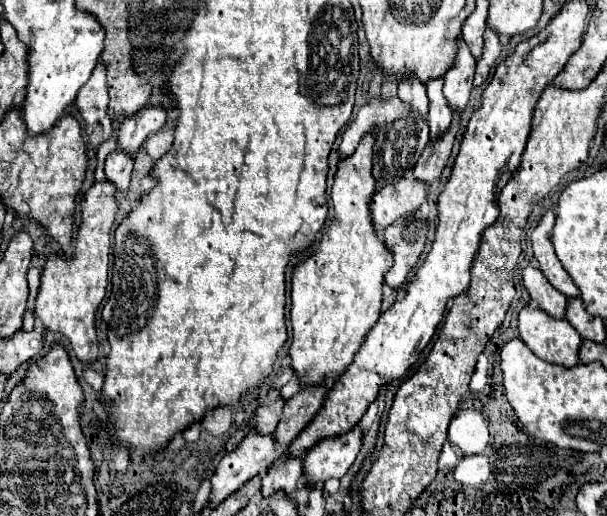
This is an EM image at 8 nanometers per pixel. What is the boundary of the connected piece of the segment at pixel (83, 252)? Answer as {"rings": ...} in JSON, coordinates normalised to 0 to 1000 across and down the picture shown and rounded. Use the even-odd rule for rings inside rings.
{"rings":[[[158,353],[138,376],[132,391],[135,426],[129,438],[119,500],[86,496],[76,508],[69,523],[66,562],[59,574],[56,612],[66,620],[76,643],[96,643],[109,651],[132,702],[155,702],[161,694],[155,612],[175,574],[178,554],[185,430],[194,415],[194,388],[188,384],[188,376],[191,368],[181,353]]]}

